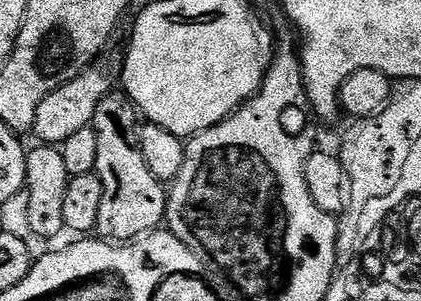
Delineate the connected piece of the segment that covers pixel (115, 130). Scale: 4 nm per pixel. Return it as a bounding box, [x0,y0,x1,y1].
[92,97,167,244]

